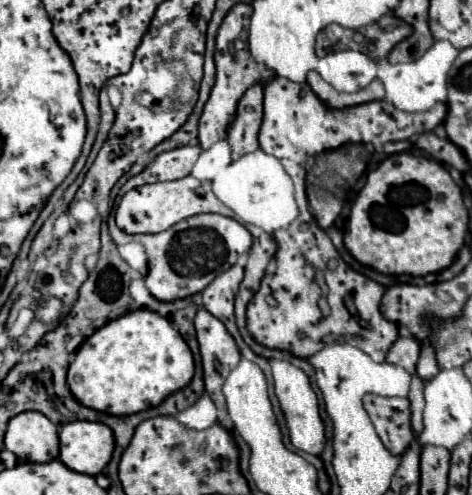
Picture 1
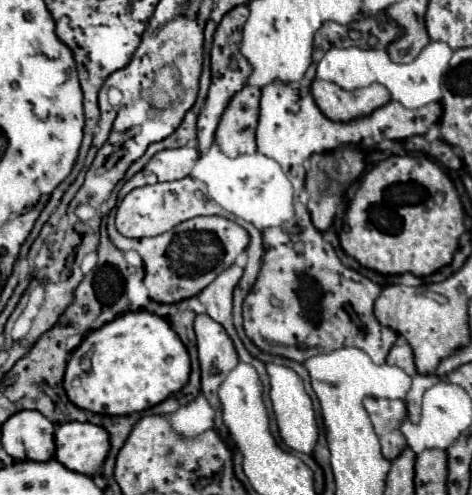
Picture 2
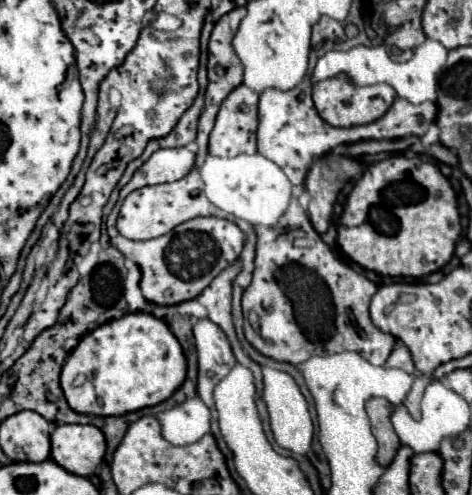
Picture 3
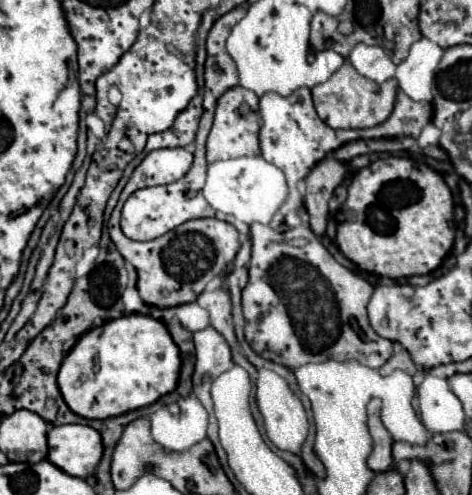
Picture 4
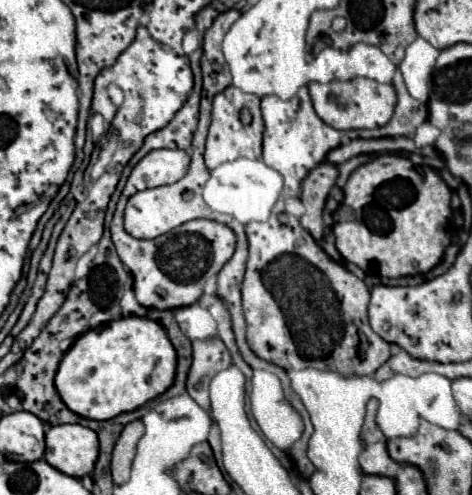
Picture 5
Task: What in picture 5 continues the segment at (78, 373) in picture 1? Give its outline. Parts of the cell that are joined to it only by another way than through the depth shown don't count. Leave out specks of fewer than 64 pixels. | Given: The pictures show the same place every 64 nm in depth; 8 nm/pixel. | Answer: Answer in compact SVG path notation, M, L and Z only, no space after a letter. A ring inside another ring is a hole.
M126 316L102 330L84 332L64 354L56 388L64 404L78 416L110 420L154 400L174 384L176 350L160 322Z

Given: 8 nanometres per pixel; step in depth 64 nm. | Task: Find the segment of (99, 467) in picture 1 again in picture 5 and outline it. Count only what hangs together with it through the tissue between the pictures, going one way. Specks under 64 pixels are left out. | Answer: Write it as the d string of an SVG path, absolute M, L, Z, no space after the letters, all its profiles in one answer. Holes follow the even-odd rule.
M60 424L46 432L46 462L60 472L82 478L98 460L98 436L80 424Z

